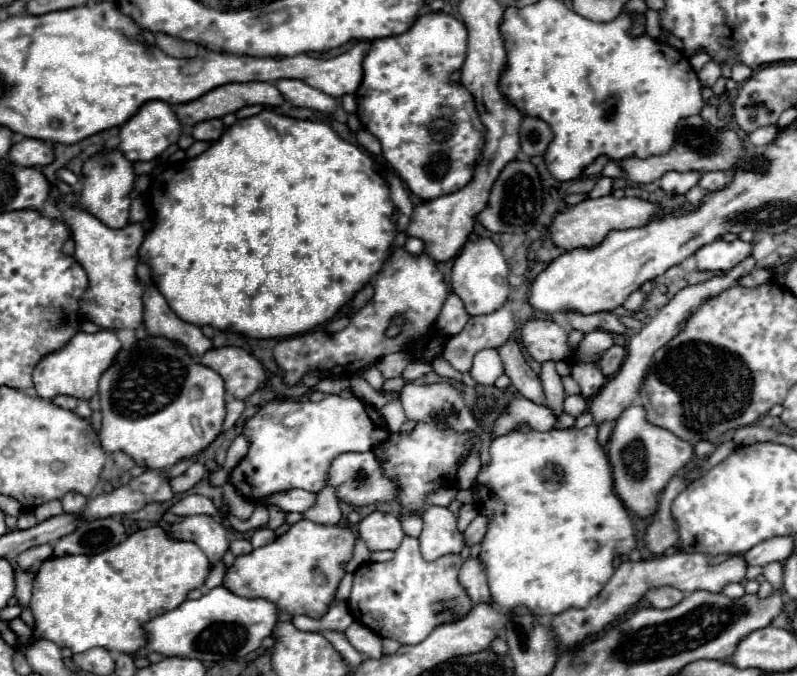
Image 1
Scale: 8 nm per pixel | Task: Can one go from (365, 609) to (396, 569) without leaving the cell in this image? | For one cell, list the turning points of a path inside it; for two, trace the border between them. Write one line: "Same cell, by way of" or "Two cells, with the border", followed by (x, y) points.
Same cell, by way of (382, 596), (381, 581)

